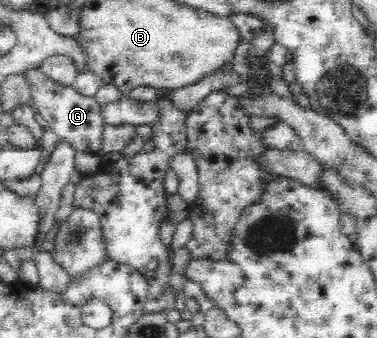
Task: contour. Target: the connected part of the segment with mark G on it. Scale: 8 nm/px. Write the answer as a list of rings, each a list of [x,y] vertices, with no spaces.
[[[40,68],[30,69],[23,73],[30,83],[31,97],[38,109],[39,115],[47,122],[47,126],[59,137],[66,141],[76,151],[95,153],[105,160],[100,151],[102,148],[102,131],[104,117],[102,106],[91,96],[81,95],[72,85],[61,85],[59,82],[47,78]]]

